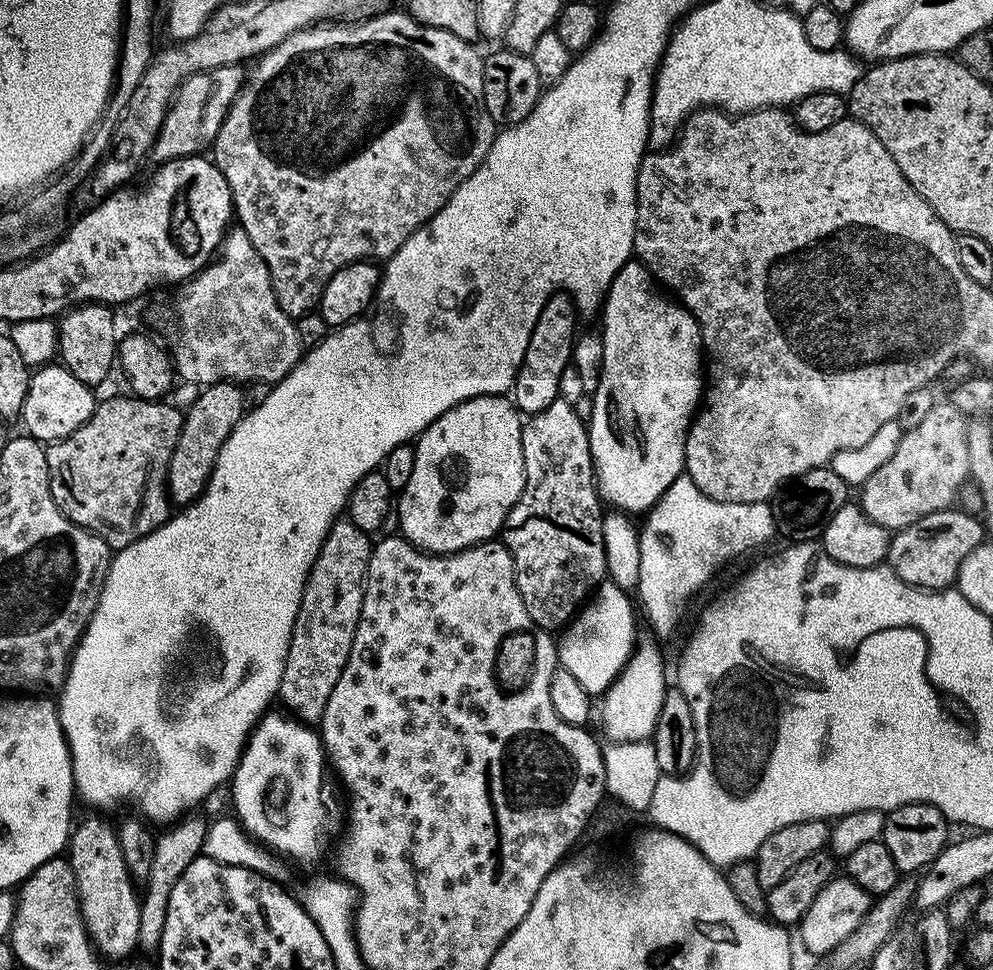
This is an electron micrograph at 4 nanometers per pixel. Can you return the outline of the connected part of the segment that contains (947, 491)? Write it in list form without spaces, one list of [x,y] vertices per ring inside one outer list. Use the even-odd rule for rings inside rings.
[[[938,402],[930,414],[914,430],[905,432],[898,442],[898,450],[894,450],[894,458],[885,462],[879,470],[874,470],[870,478],[859,489],[858,503],[860,509],[878,526],[889,530],[899,530],[918,522],[918,518],[926,518],[926,514],[940,512],[957,503],[961,489],[969,483],[968,467],[970,454],[966,450],[966,417],[951,402]]]

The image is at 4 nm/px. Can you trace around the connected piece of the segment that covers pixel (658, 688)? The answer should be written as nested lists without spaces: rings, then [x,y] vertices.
[[[641,639],[634,647],[632,656],[628,659],[627,666],[620,672],[604,695],[601,697],[602,706],[598,708],[598,720],[602,722],[602,728],[611,743],[647,741],[655,735],[658,716],[662,710],[662,702],[665,701],[665,694],[668,691],[666,685],[666,672],[664,670],[664,660],[659,648],[650,640]]]

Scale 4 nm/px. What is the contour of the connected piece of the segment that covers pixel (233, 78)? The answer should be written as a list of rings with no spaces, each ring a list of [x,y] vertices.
[[[239,64],[218,66],[209,72],[186,78],[186,82],[182,82],[182,86],[176,89],[176,97],[168,107],[168,113],[162,122],[162,130],[150,153],[151,159],[163,162],[183,156],[198,156],[211,149],[218,130],[222,130],[222,122],[230,106],[244,87],[245,79],[245,69]]]

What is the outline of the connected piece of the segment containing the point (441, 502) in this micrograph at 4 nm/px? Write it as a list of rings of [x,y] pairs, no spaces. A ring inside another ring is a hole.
[[[507,395],[475,396],[473,400],[464,400],[458,406],[443,412],[425,432],[420,433],[414,444],[416,450],[414,454],[414,474],[410,474],[410,482],[406,482],[406,486],[399,489],[398,499],[394,504],[395,519],[396,516],[400,519],[399,535],[410,541],[416,548],[433,554],[460,552],[464,548],[473,548],[475,544],[491,541],[495,537],[492,535],[495,532],[497,535],[503,529],[505,518],[518,502],[518,498],[524,489],[524,459],[522,458],[522,438],[520,437],[521,423],[521,413]]]

